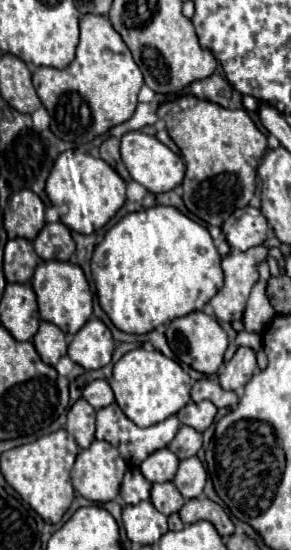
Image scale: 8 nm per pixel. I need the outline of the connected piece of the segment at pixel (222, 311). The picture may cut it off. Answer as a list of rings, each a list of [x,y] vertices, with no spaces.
[[[255,246],[245,252],[231,252],[223,258],[225,286],[209,302],[217,320],[241,320],[251,288],[259,280],[257,266],[267,258],[267,254],[269,250],[265,246]]]

